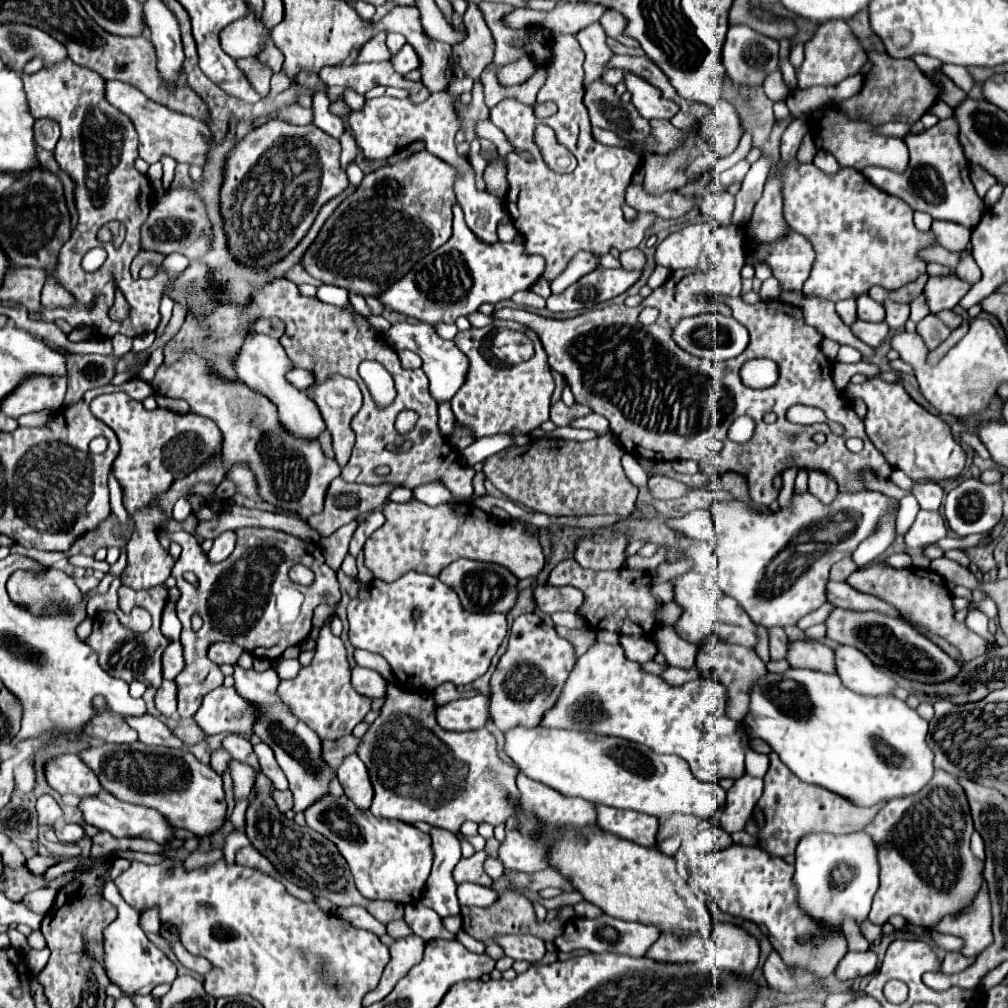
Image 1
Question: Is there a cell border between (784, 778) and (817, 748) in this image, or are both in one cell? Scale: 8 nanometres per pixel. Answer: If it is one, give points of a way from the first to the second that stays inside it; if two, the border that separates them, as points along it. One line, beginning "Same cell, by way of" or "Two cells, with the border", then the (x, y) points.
Two cells, with the border (773, 752), (776, 752), (781, 762), (799, 780), (828, 788), (831, 792), (839, 793), (839, 796), (847, 797), (853, 804), (862, 807), (873, 806)

